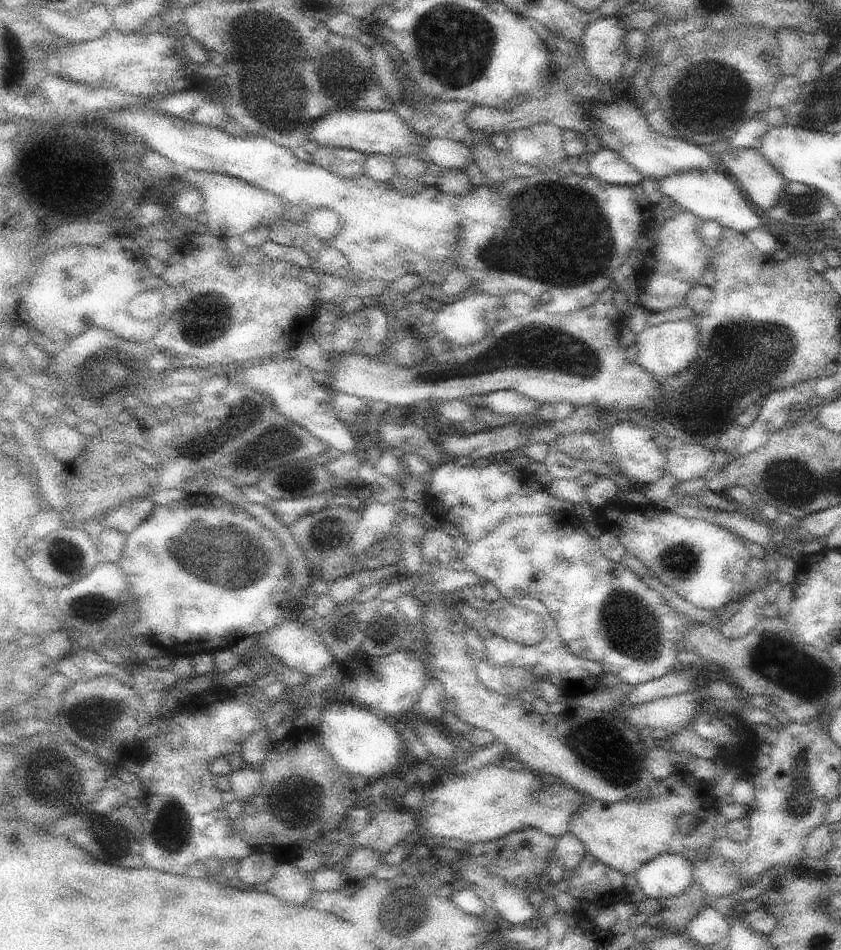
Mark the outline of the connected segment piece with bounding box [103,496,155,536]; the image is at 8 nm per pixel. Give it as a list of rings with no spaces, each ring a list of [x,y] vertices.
[[[150,496],[123,502],[116,510],[111,510],[103,522],[109,529],[118,530],[128,536],[141,522],[144,522],[154,508]]]

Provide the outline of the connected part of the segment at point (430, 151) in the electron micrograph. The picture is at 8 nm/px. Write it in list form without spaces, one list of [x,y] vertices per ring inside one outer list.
[[[429,137],[423,144],[424,156],[442,169],[465,169],[473,162],[473,154],[465,143],[440,137]]]

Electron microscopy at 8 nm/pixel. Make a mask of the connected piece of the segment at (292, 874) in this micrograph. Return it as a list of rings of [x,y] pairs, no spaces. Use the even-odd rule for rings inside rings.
[[[288,860],[279,863],[264,889],[289,903],[309,904],[314,892],[313,875],[296,865],[296,860]]]

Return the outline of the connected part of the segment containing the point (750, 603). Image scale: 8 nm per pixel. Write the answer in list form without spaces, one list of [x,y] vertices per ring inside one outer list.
[[[754,590],[747,596],[736,614],[728,622],[719,626],[721,633],[729,639],[741,639],[750,634],[758,626],[768,603],[765,590]]]

